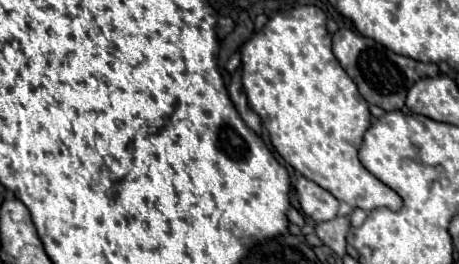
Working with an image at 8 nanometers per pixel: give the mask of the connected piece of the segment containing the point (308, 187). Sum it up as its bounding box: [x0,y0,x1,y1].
[295,177,339,223]

